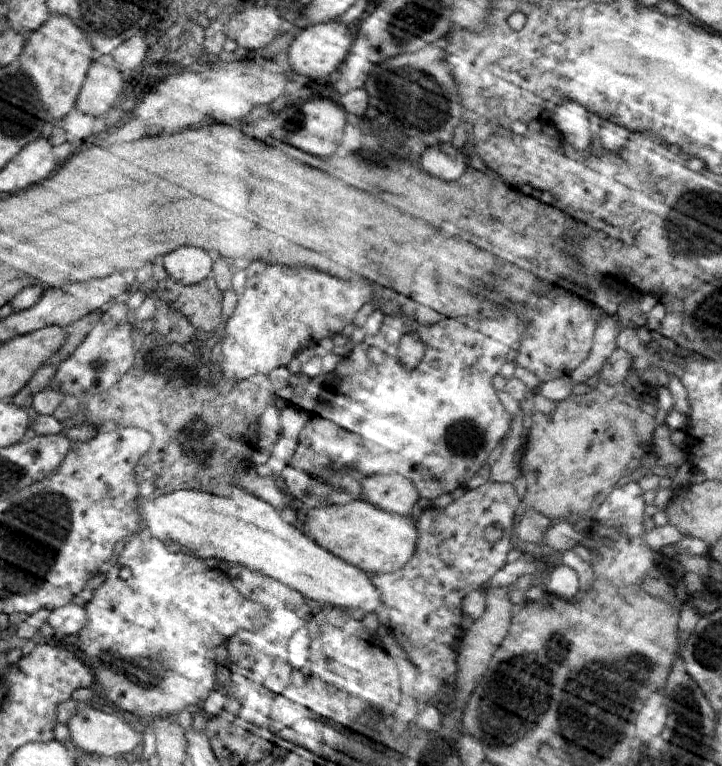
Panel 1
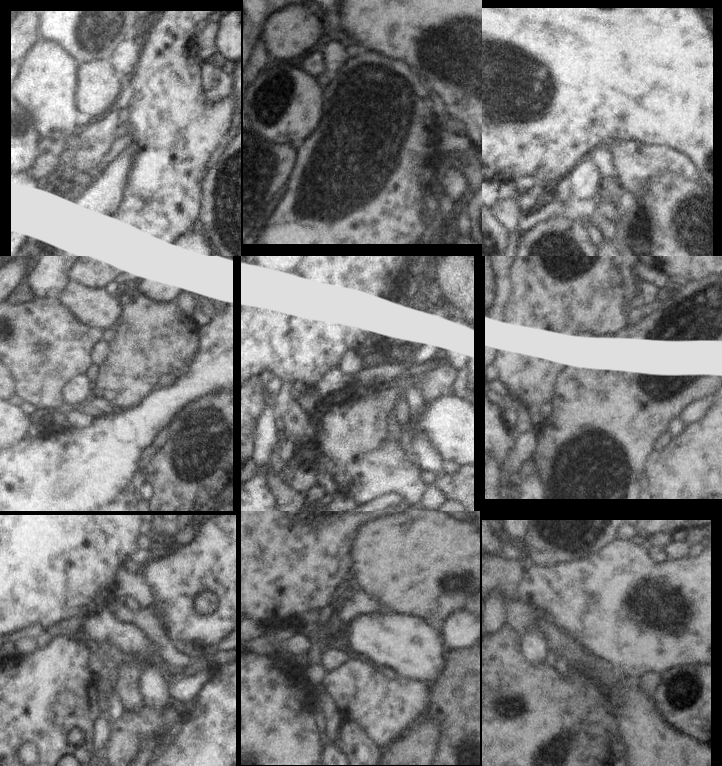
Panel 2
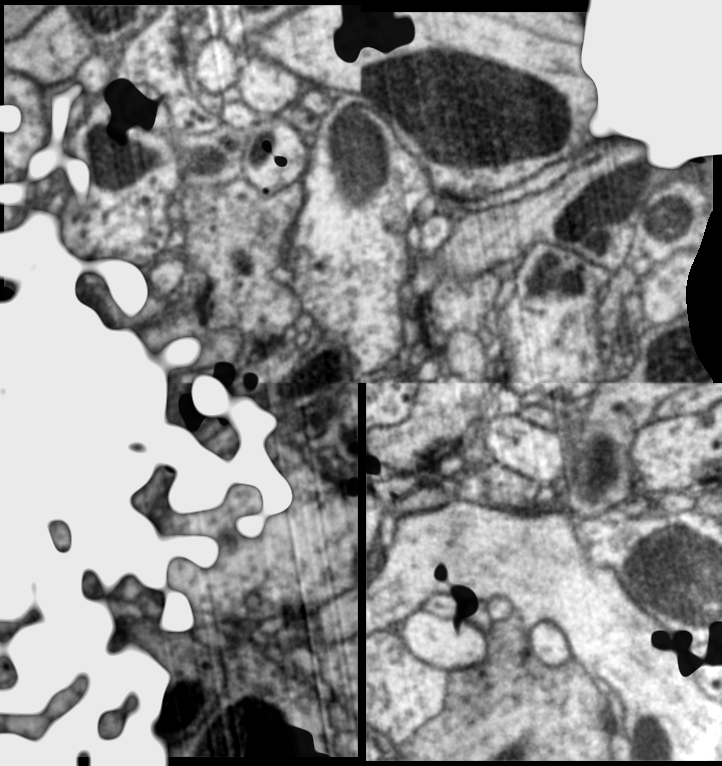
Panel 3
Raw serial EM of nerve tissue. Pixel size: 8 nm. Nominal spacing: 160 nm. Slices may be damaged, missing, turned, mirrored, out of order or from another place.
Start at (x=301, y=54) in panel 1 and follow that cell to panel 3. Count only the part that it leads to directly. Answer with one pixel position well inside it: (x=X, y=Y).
(x=267, y=87)

